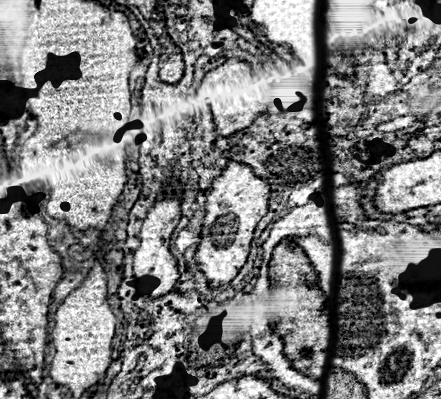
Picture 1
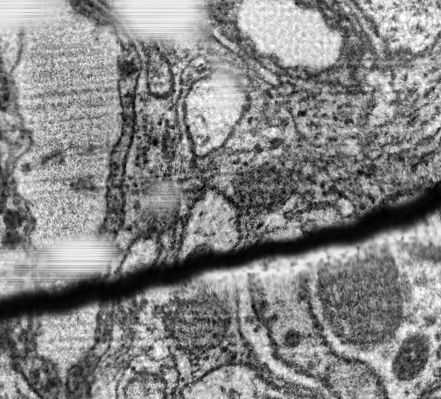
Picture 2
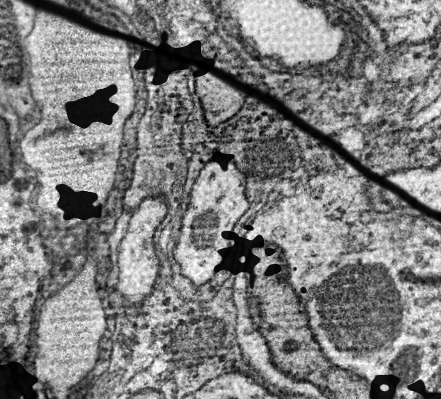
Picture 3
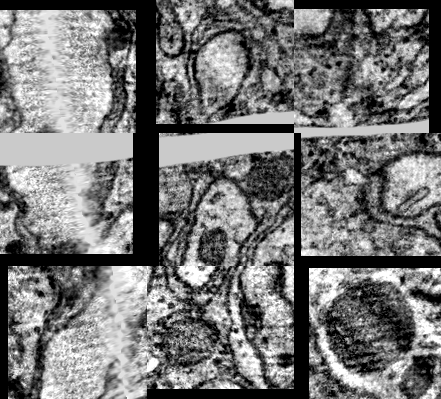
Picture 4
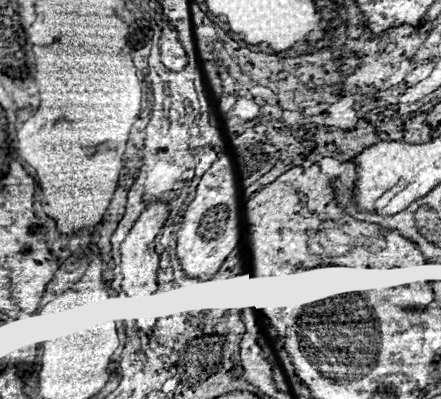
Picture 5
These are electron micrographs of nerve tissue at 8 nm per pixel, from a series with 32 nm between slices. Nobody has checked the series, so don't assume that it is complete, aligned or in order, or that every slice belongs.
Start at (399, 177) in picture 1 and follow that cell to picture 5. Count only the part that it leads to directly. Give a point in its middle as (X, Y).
(421, 167)

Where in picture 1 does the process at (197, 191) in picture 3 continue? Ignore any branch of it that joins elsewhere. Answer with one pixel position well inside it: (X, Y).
(239, 202)

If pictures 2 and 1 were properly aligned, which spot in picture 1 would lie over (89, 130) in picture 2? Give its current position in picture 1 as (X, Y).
(96, 116)

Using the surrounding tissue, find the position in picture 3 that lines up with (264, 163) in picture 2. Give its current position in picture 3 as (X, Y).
(276, 132)

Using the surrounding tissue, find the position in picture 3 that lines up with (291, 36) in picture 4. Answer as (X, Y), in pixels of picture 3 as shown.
(279, 83)

